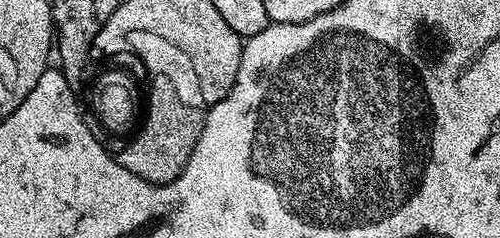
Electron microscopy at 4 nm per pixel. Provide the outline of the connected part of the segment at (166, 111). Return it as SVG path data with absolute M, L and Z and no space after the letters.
M156 75L152 80L154 82L147 92L142 122L133 136L136 137L118 150L116 158L123 168L135 176L149 183L163 185L171 183L184 170L200 139L205 116L200 109L185 104L177 96L166 75Z

